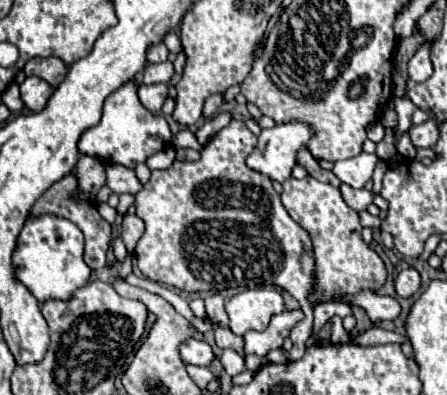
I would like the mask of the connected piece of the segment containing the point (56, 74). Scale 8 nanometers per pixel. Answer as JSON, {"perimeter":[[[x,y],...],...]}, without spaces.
{"perimeter":[[[34,57],[26,63],[24,67],[24,73],[26,75],[36,75],[44,81],[48,81],[54,89],[64,81],[66,73],[68,73],[68,67],[56,59],[56,57],[48,57],[48,59],[42,59],[42,57]]]}

